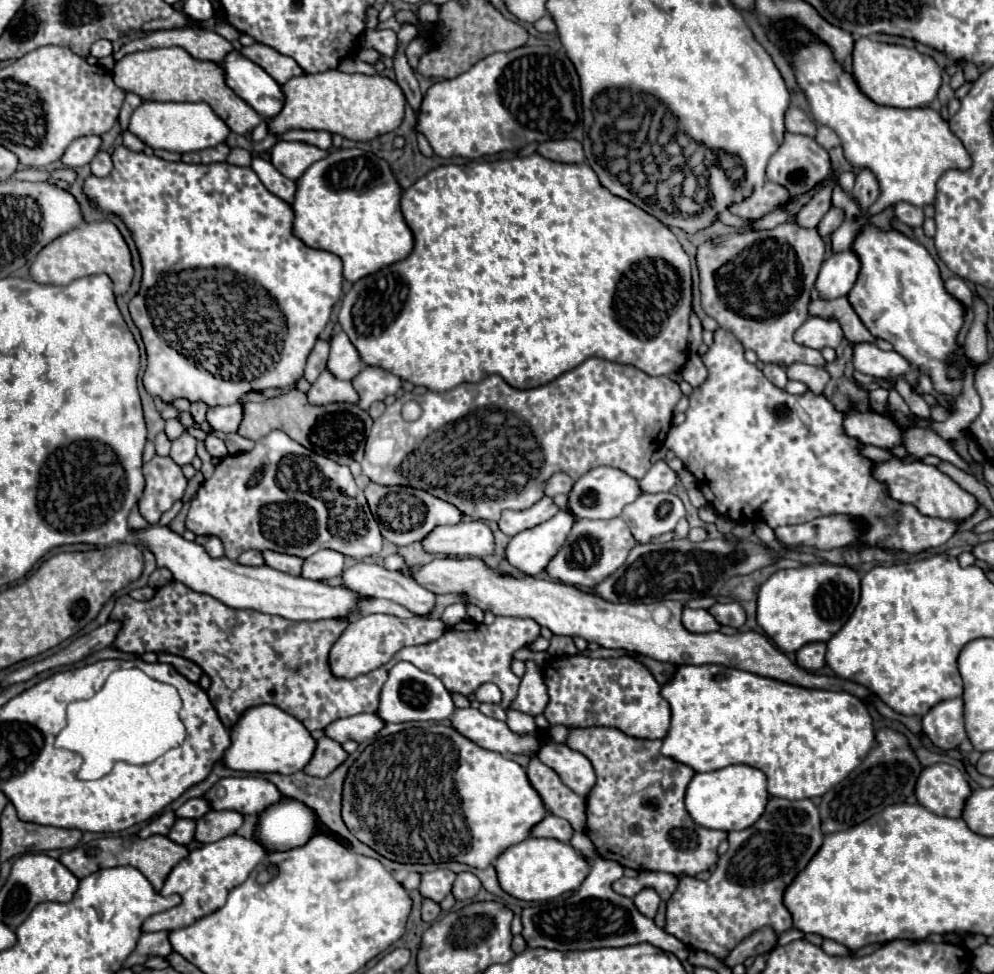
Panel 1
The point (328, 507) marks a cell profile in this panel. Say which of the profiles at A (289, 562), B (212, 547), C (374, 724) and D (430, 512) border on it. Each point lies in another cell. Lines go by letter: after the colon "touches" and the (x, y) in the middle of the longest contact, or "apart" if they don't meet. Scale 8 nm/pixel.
A: touches (284, 552)
B: touches (217, 537)
C: apart
D: touches (373, 516)

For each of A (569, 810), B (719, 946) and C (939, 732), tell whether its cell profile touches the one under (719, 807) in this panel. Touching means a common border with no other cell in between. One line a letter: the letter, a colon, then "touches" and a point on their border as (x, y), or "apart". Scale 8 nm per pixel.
A: apart
B: touches (756, 819)
C: apart

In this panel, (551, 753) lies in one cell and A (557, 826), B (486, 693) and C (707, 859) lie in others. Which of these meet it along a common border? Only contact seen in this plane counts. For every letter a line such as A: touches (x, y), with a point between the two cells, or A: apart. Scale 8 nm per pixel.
A: apart
B: apart
C: touches (590, 762)

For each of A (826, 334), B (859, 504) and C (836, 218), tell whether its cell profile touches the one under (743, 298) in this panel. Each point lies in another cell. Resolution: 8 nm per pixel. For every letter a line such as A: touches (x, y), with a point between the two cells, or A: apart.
A: touches (803, 344)
B: touches (733, 335)
C: touches (820, 233)

